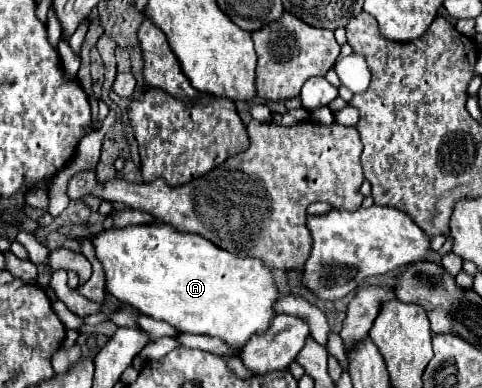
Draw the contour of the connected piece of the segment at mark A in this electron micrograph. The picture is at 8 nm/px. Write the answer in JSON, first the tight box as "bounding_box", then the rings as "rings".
{"bounding_box":[89,222,279,348],"rings":[[[153,222],[153,224],[141,224],[141,226],[125,226],[125,228],[109,228],[109,230],[103,230],[99,234],[95,234],[93,238],[89,236],[91,244],[95,246],[95,256],[97,260],[101,262],[103,270],[105,270],[105,290],[115,296],[121,304],[127,304],[127,306],[133,306],[135,310],[139,310],[141,314],[153,318],[153,320],[163,320],[171,326],[175,326],[177,330],[181,332],[189,332],[189,334],[209,334],[209,336],[217,336],[221,338],[223,342],[227,342],[231,348],[241,348],[249,336],[265,330],[265,326],[269,326],[269,322],[273,320],[275,312],[273,312],[273,304],[277,302],[279,294],[277,294],[277,288],[273,284],[273,276],[271,276],[271,270],[261,262],[261,260],[255,260],[255,258],[235,258],[235,254],[229,254],[227,250],[219,250],[219,246],[213,246],[207,238],[201,238],[199,234],[189,234],[189,232],[179,232],[175,230],[171,224],[165,224],[165,222]]]}

